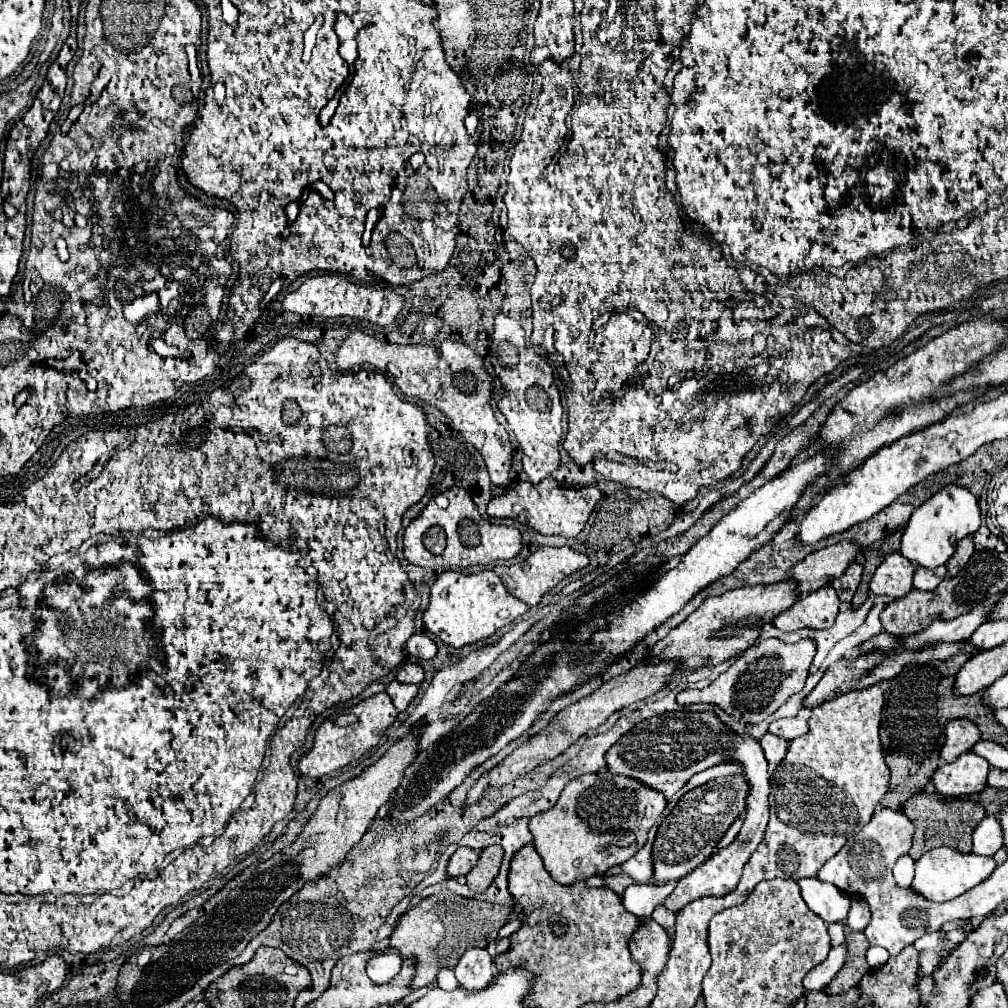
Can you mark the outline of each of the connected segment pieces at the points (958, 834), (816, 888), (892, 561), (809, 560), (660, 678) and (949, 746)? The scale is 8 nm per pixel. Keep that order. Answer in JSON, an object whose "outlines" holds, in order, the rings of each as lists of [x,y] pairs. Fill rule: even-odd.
{"outlines":[[[[918,792],[914,796],[910,796],[904,806],[902,806],[904,814],[912,818],[914,826],[916,826],[916,832],[914,832],[914,842],[912,842],[912,848],[910,848],[910,856],[914,860],[918,860],[924,852],[928,852],[930,848],[936,848],[936,846],[950,846],[958,852],[970,852],[972,850],[972,832],[974,828],[978,826],[978,822],[982,822],[984,818],[984,808],[980,804],[974,804],[970,800],[956,800],[956,798],[942,798],[942,794],[934,792],[934,794],[928,794],[928,792]],[[926,828],[932,828],[936,830],[936,836],[934,838],[924,838],[924,830]]],[[[802,878],[798,884],[808,908],[824,922],[830,924],[846,918],[850,908],[850,896],[846,896],[846,892],[840,892],[834,884],[822,882],[818,878]]],[[[890,552],[870,580],[870,592],[900,598],[912,588],[914,566],[900,552]]],[[[842,542],[812,552],[804,560],[800,560],[798,566],[792,566],[788,570],[788,580],[796,582],[798,594],[810,594],[812,590],[818,590],[838,578],[838,574],[842,574],[846,566],[854,562],[858,550],[860,546]]],[[[658,662],[658,664],[646,664],[646,666],[636,666],[634,670],[630,672],[624,672],[612,680],[608,680],[606,684],[602,684],[596,692],[592,692],[590,696],[584,696],[580,698],[578,702],[574,704],[568,704],[564,710],[560,710],[552,720],[550,724],[536,736],[532,736],[528,742],[524,742],[520,748],[516,748],[510,756],[506,756],[500,764],[496,764],[490,772],[482,774],[476,784],[468,790],[466,794],[466,806],[478,802],[478,798],[484,796],[486,788],[488,786],[504,786],[504,784],[510,784],[514,782],[516,778],[532,772],[536,766],[556,758],[558,754],[562,754],[570,744],[574,744],[582,734],[586,734],[588,730],[594,730],[598,728],[600,724],[606,722],[606,718],[616,712],[616,710],[622,710],[626,708],[628,704],[634,704],[638,700],[644,700],[648,696],[652,696],[654,692],[658,692],[660,688],[666,686],[666,678],[676,674],[676,664],[672,662]]],[[[956,718],[946,724],[946,742],[940,748],[940,756],[944,762],[952,762],[964,752],[970,752],[970,746],[978,742],[980,730],[974,722],[966,718]]]]}

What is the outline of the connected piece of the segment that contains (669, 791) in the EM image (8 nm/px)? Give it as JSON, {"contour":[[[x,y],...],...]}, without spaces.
{"contour":[[[676,710],[676,712],[664,712],[656,714],[648,720],[642,720],[624,734],[608,752],[606,752],[606,764],[614,774],[624,774],[638,778],[654,790],[662,790],[666,798],[670,800],[694,774],[718,766],[718,764],[728,764],[728,762],[740,762],[742,764],[742,774],[748,780],[748,796],[746,796],[746,810],[744,810],[744,824],[734,842],[730,842],[726,848],[716,850],[702,866],[698,866],[694,872],[690,872],[686,878],[682,878],[674,892],[664,900],[664,906],[672,912],[680,912],[686,904],[694,902],[696,898],[706,898],[706,896],[726,896],[730,894],[740,876],[744,864],[750,860],[754,850],[764,838],[764,830],[768,826],[768,794],[770,794],[770,774],[766,768],[766,760],[770,770],[778,766],[778,762],[786,754],[788,740],[774,736],[774,734],[764,734],[762,740],[754,740],[752,736],[746,734],[736,734],[730,730],[716,712],[692,712],[692,710]]]}

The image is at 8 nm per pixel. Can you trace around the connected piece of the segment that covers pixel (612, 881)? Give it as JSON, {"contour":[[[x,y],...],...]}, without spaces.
{"contour":[[[612,874],[604,882],[604,886],[608,886],[610,890],[616,890],[618,896],[622,896],[624,888],[627,888],[630,884],[636,883],[629,876],[626,876],[626,874]]]}

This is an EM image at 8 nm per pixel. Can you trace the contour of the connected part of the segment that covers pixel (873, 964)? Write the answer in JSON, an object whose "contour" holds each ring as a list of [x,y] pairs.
{"contour":[[[870,946],[868,948],[868,964],[871,968],[878,968],[888,960],[888,952],[880,946]]]}

